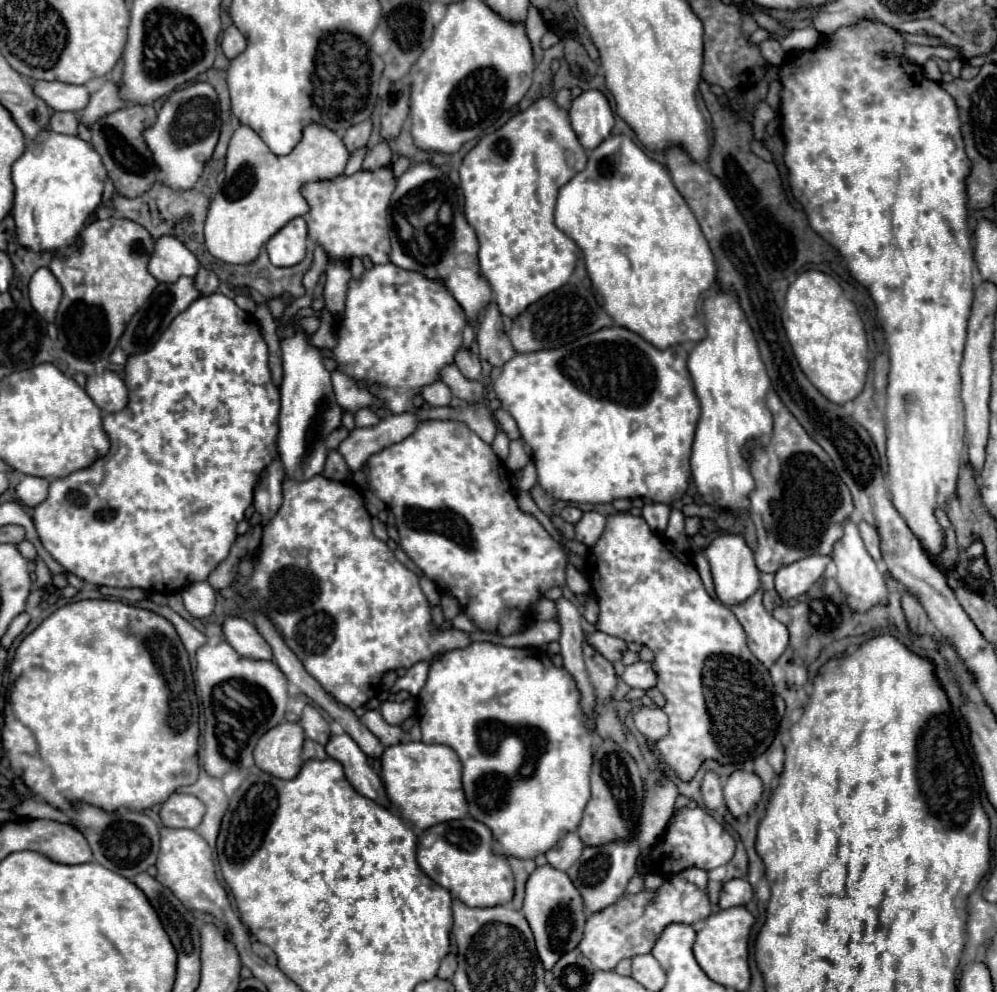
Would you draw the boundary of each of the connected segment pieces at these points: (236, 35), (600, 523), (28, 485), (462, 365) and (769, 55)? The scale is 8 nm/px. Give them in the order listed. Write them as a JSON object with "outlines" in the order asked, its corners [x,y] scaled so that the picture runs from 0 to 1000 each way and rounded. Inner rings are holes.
{"outlines":[[[[230,26],[226,32],[224,32],[224,40],[222,40],[222,48],[224,48],[224,54],[232,60],[236,58],[238,54],[242,54],[248,46],[248,40],[246,36],[238,30],[238,26]]],[[[587,516],[585,522],[577,528],[577,544],[583,546],[585,550],[593,552],[599,542],[603,542],[607,534],[607,520],[601,516]]],[[[25,480],[15,492],[19,506],[29,512],[35,512],[37,508],[41,508],[47,502],[47,494],[49,494],[49,484],[37,482],[37,480]]],[[[462,351],[456,359],[456,369],[462,373],[462,377],[466,377],[466,381],[470,383],[480,383],[482,381],[482,366],[480,359]]],[[[765,40],[761,44],[761,50],[763,50],[763,56],[771,63],[771,65],[777,65],[781,67],[787,58],[787,50],[783,48],[783,44],[779,40]]]]}

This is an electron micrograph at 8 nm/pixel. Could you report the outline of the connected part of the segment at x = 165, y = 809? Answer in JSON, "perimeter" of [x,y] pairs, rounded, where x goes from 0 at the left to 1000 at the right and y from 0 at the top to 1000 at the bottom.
{"perimeter":[[[172,800],[159,819],[163,833],[170,835],[198,835],[204,821],[204,808],[190,800]]]}

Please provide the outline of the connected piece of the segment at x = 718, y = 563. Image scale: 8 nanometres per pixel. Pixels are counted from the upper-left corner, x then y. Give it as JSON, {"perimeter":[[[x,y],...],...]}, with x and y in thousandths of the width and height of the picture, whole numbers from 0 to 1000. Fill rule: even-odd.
{"perimeter":[[[727,538],[727,540],[717,542],[711,548],[711,552],[707,554],[707,560],[711,565],[713,579],[715,579],[715,585],[717,585],[717,597],[719,597],[719,601],[725,609],[729,609],[729,611],[741,609],[761,595],[761,591],[763,591],[761,579],[763,577],[757,571],[755,554],[749,550],[745,538]]]}

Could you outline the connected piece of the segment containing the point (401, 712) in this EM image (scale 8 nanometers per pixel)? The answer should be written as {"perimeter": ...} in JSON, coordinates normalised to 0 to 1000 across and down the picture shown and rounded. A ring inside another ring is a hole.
{"perimeter":[[[412,702],[412,704],[408,704],[406,708],[402,708],[402,710],[398,710],[398,708],[386,706],[384,710],[382,710],[382,722],[390,728],[390,730],[394,730],[394,732],[400,732],[402,728],[406,728],[410,722],[414,722],[416,720],[416,704]]]}

